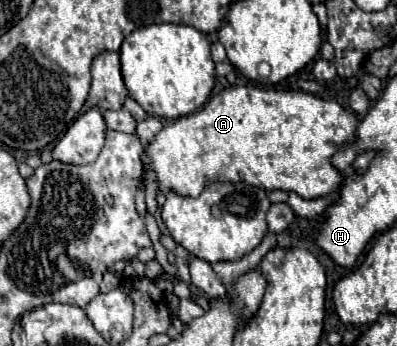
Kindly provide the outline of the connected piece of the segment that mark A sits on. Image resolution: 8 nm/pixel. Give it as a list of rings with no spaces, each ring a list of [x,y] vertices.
[[[227,86],[215,94],[201,110],[189,116],[181,116],[167,124],[155,138],[143,148],[141,160],[145,170],[153,170],[157,176],[159,192],[177,192],[181,196],[197,198],[211,182],[239,182],[239,178],[251,186],[259,186],[267,192],[285,190],[297,192],[301,198],[315,200],[337,192],[341,176],[331,166],[329,158],[345,142],[355,140],[357,118],[345,112],[337,102],[321,100],[309,92],[299,90],[265,90],[257,86]]]

